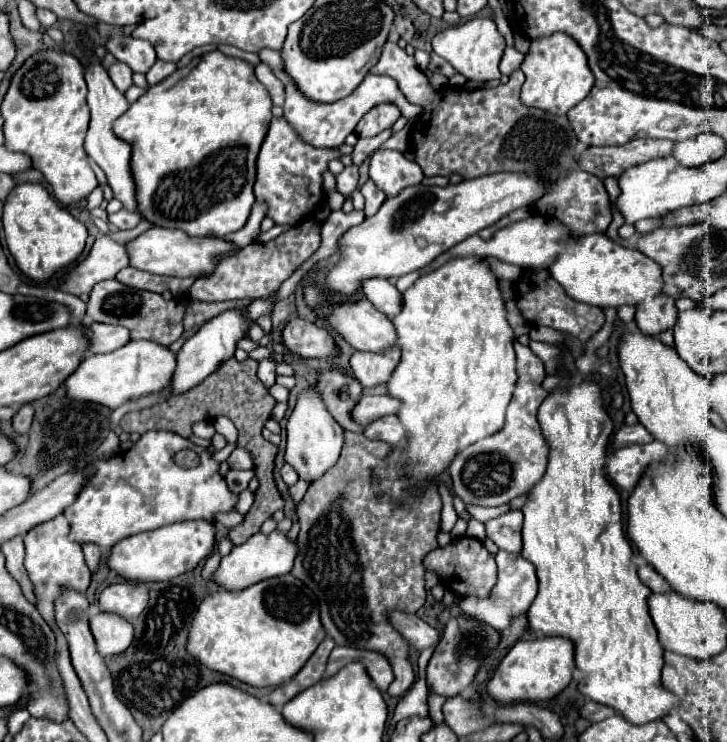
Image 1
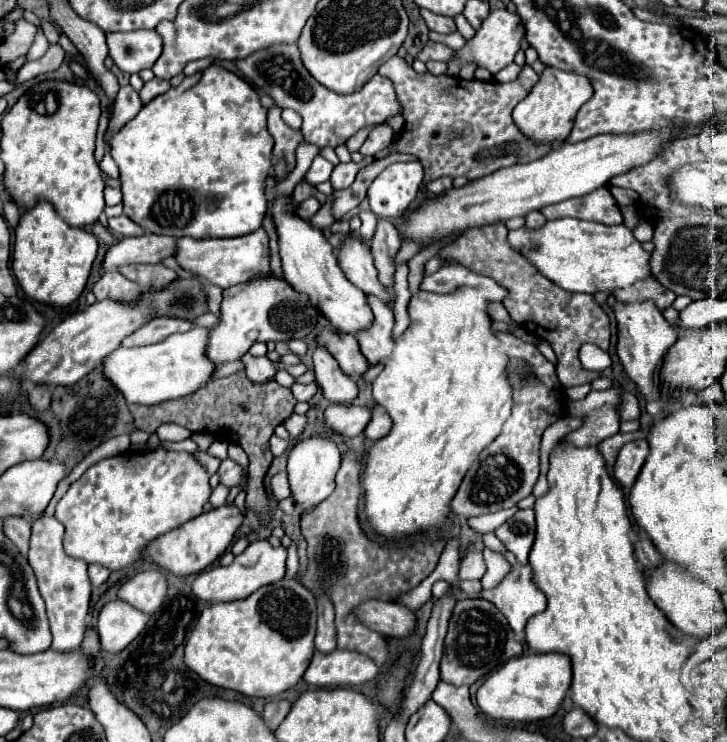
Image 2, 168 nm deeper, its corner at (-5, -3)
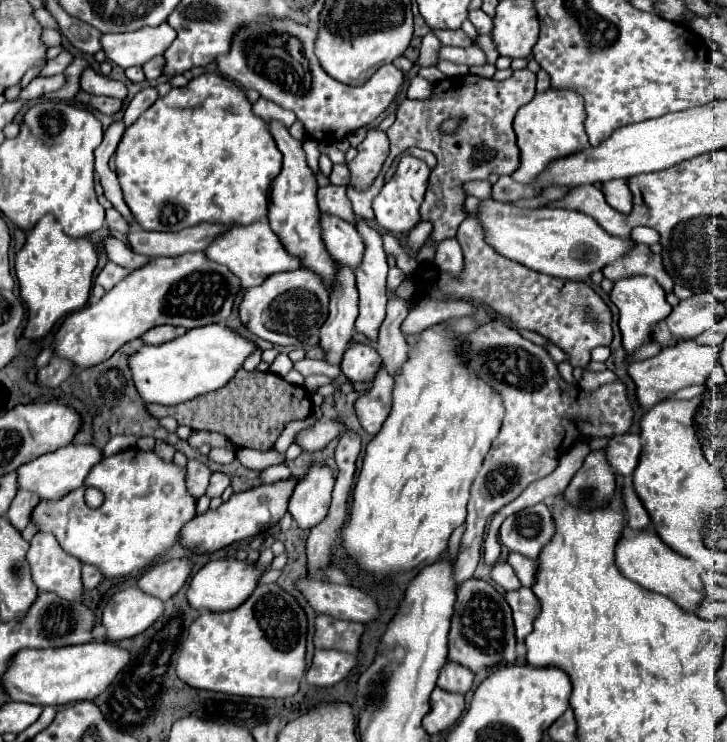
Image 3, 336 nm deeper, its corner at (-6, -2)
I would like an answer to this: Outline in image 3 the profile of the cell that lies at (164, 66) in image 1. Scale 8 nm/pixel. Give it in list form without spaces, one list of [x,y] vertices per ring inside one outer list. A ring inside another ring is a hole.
[[[144,88],[144,90],[140,90],[140,92],[132,98],[132,102],[128,104],[128,108],[126,108],[126,112],[124,112],[124,126],[128,128],[130,124],[134,124],[134,122],[138,120],[138,116],[140,116],[142,112],[146,112],[146,110],[156,102],[156,98],[158,98],[158,94],[156,94],[154,88]]]

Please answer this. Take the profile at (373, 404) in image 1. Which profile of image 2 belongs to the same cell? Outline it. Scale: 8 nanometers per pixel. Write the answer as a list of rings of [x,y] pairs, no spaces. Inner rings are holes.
[[[329,405],[325,411],[327,425],[345,437],[361,435],[367,423],[371,421],[371,407],[357,405]]]

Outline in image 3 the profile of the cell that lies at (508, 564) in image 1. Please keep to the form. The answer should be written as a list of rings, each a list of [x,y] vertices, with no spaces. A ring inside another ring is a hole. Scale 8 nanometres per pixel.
[[[518,588],[514,592],[506,592],[504,598],[510,604],[514,614],[516,640],[522,644],[524,638],[532,632],[532,622],[540,612],[540,602],[530,588]]]

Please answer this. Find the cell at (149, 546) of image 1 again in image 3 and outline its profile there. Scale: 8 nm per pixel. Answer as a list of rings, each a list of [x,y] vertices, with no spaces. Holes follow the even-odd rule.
[[[286,478],[286,480],[278,480],[274,484],[260,484],[252,490],[232,494],[232,498],[228,502],[224,502],[220,508],[194,516],[188,522],[188,526],[182,528],[180,542],[186,548],[190,548],[192,552],[200,554],[200,552],[216,552],[232,542],[258,536],[260,532],[268,530],[272,524],[278,524],[284,518],[286,506],[288,506],[288,500],[292,496],[296,482],[298,482],[296,478]]]

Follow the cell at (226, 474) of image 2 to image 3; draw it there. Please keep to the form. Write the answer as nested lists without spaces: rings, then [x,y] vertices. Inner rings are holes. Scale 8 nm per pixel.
[[[216,472],[210,476],[210,484],[208,484],[208,490],[206,490],[206,496],[208,498],[216,498],[216,496],[222,496],[222,492],[230,486],[230,478],[222,472]]]

